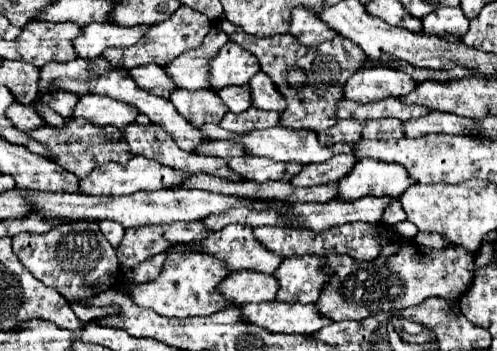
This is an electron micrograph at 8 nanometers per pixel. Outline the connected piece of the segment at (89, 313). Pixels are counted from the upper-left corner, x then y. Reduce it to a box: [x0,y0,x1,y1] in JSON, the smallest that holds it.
[71,300,111,322]

